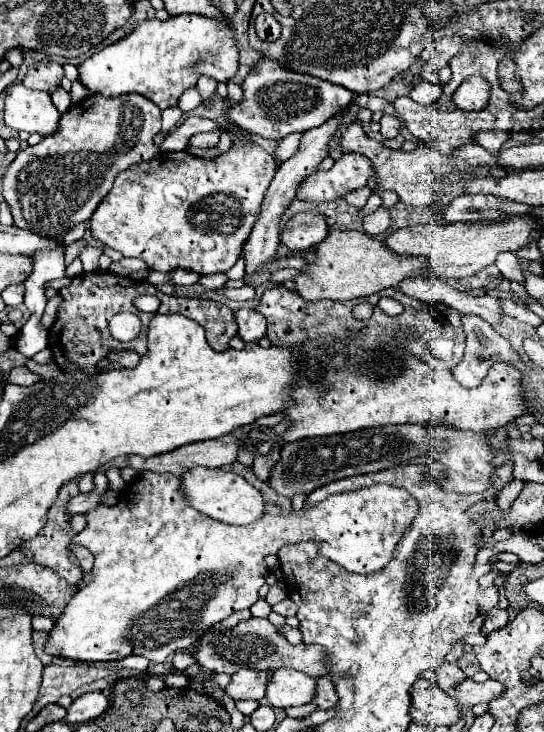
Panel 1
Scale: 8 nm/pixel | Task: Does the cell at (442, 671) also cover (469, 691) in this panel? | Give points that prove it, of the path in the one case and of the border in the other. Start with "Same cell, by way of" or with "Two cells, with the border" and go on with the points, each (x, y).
Two cells, with the border (448, 692), (449, 690), (451, 690), (451, 688), (454, 688), (460, 681), (463, 681), (467, 676)

